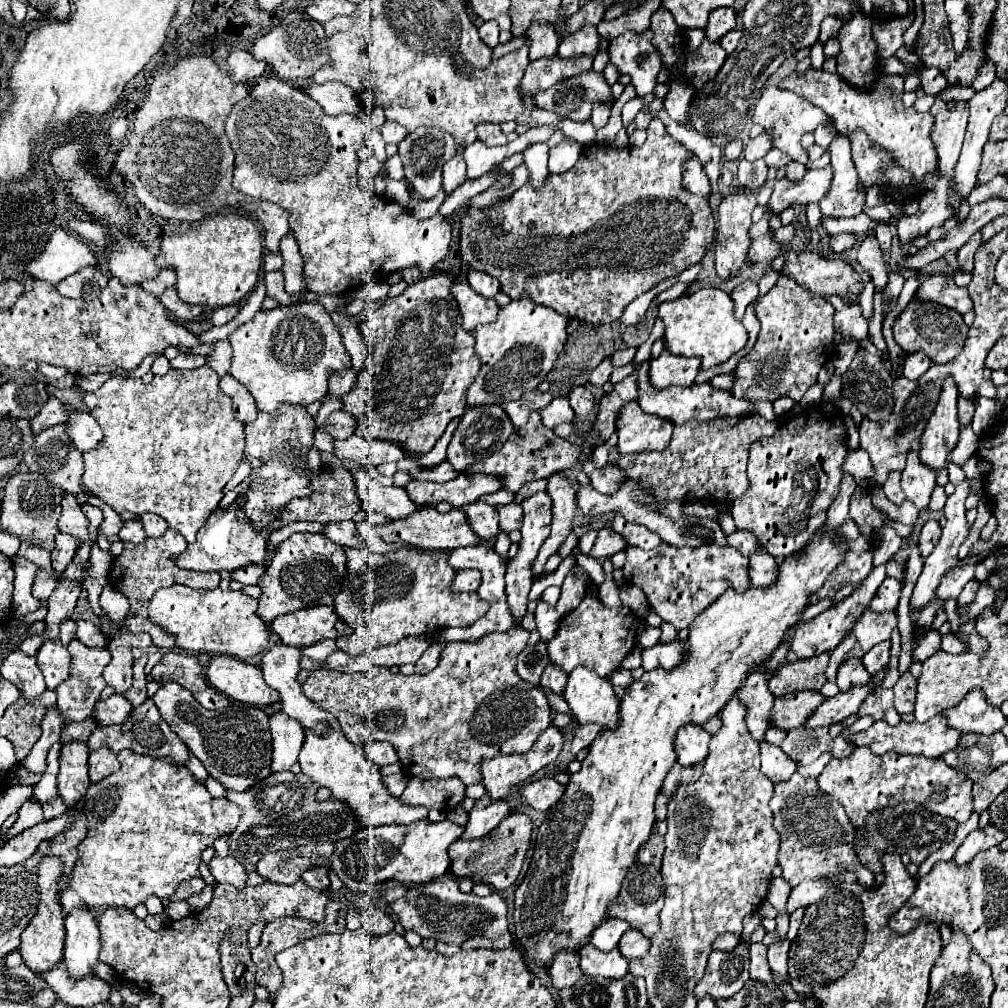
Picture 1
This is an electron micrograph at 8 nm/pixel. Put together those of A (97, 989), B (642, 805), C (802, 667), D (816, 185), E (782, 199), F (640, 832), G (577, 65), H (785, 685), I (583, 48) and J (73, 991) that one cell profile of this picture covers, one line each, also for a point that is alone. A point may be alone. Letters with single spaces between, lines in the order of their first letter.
A J
B F
C H
D E
G
I

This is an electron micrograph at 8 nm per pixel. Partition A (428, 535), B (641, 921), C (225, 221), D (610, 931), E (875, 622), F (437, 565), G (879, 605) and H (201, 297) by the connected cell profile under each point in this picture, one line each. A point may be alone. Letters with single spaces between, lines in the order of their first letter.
A
B
C H
D
E
F
G

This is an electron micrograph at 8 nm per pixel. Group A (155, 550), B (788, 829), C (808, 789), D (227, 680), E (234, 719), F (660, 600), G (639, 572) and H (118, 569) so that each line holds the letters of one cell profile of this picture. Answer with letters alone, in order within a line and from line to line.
A H
B C
D
E
F G

